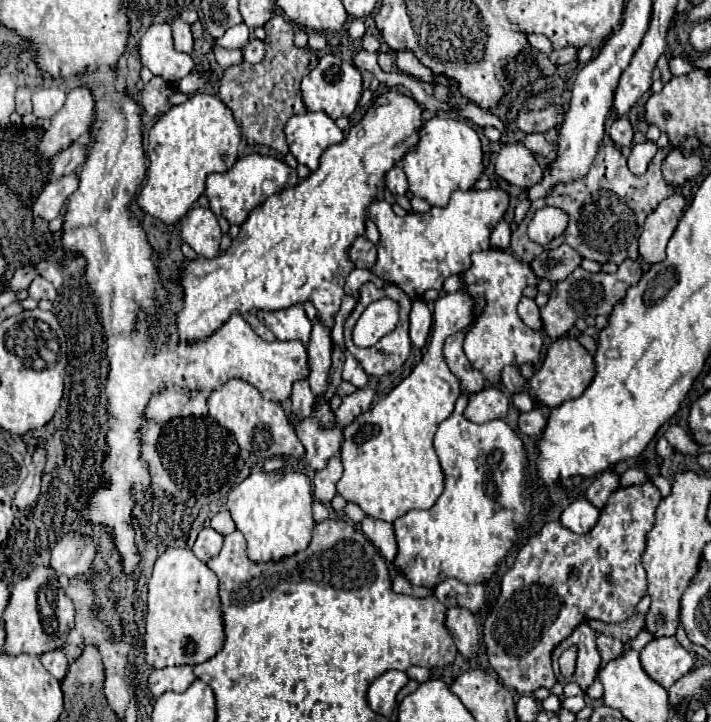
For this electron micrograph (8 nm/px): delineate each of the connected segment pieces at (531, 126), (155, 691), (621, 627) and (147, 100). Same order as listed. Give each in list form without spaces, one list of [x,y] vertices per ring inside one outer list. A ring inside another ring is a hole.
[[[543,108],[543,110],[521,110],[515,118],[515,126],[525,132],[525,134],[533,134],[533,132],[547,132],[549,128],[557,128],[559,124],[563,124],[565,112],[561,112],[561,116],[557,116],[557,112],[553,112],[553,108]]]
[[[181,664],[181,666],[167,666],[161,670],[153,670],[149,676],[149,692],[157,698],[163,692],[185,692],[195,680],[193,666]]]
[[[649,596],[641,598],[641,602],[637,604],[637,612],[625,624],[605,624],[601,620],[589,620],[587,624],[595,632],[601,632],[605,636],[615,636],[615,638],[619,638],[623,642],[629,642],[629,640],[633,640],[645,628],[645,616],[647,616],[649,604],[651,604],[651,598]]]
[[[153,76],[145,88],[143,88],[143,94],[141,94],[141,106],[143,110],[149,114],[149,116],[159,116],[159,114],[165,114],[171,104],[169,104],[169,96],[175,92],[175,86],[161,78],[161,76]]]

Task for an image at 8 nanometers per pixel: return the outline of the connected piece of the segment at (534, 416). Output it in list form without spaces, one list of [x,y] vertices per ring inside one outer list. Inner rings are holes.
[[[533,408],[531,412],[519,416],[519,430],[525,436],[539,436],[545,430],[545,424],[547,424],[547,416],[543,416],[539,408]]]

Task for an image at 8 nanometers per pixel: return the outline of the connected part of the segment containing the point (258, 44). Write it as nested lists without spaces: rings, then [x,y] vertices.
[[[251,40],[245,48],[243,48],[243,58],[247,62],[261,62],[265,56],[265,46],[261,40]]]

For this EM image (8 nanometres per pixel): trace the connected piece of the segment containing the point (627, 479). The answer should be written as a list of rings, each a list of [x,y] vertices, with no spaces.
[[[629,468],[629,470],[623,472],[621,478],[619,478],[619,486],[621,486],[621,488],[625,488],[625,486],[635,486],[635,484],[643,484],[643,482],[647,482],[647,474],[645,474],[643,470],[639,470],[639,468]]]

